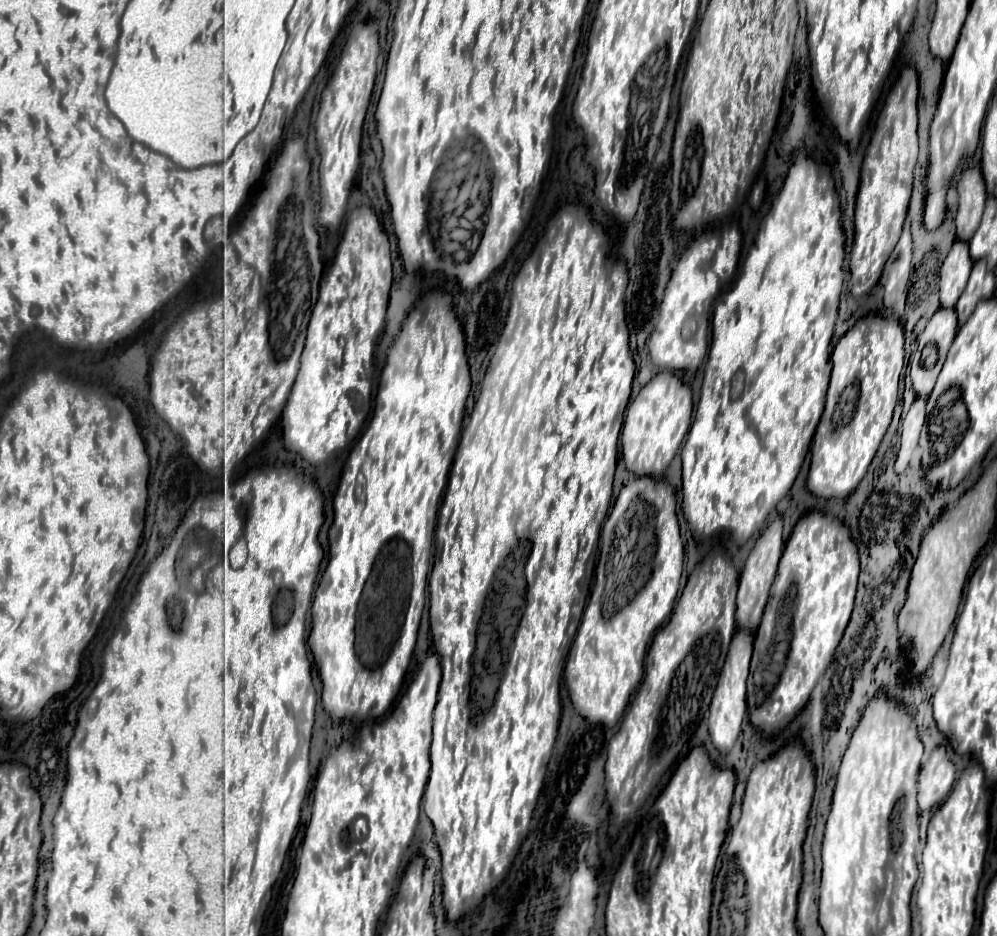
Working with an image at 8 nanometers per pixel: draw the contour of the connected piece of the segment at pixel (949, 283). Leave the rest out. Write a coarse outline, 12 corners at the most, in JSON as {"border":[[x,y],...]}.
{"border":[[956,240],[940,272],[942,308],[962,296],[972,258]]}

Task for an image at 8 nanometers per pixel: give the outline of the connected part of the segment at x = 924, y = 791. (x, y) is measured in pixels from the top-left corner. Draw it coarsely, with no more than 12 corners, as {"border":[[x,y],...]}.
{"border":[[940,746],[920,770],[918,806],[942,804],[956,768]]}

